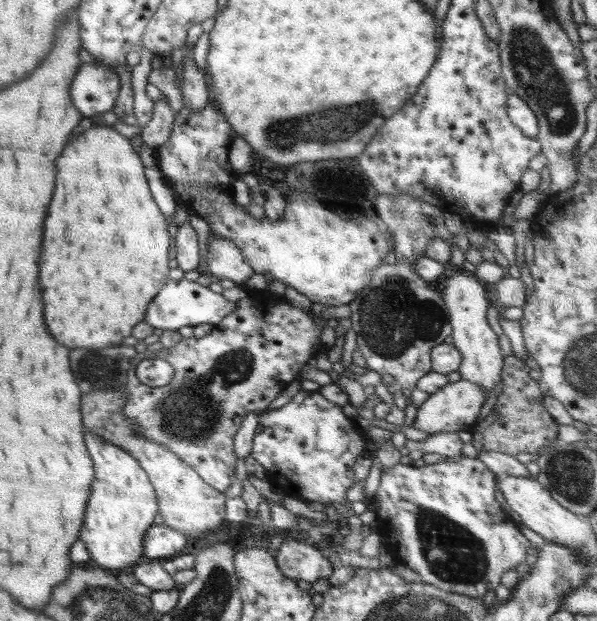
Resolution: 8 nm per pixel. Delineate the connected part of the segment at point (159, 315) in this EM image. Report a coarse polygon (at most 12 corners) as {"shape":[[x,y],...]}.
{"shape":[[168,281],[145,311],[161,330],[216,325],[237,303],[195,281]]}

